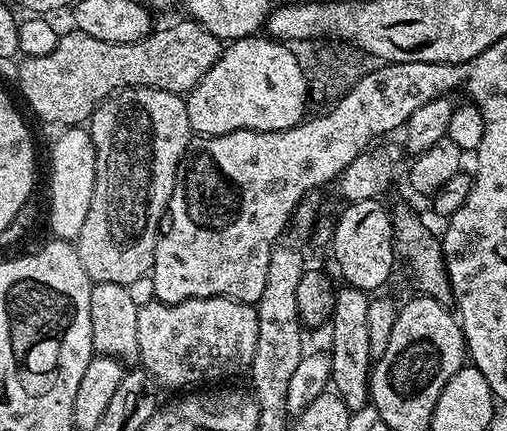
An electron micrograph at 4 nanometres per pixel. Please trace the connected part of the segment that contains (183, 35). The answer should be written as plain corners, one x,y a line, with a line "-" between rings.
181,18
174,28
161,28
149,33
141,39
140,44
135,42
99,42
99,38
91,38
91,34
83,34
76,30
69,30
69,33
58,35
57,45
51,54
46,56
25,56
22,64
17,68
17,84
21,87
21,96
29,103
29,108
41,120
46,120
49,124
61,124
60,126
81,126
88,121
96,110
108,96
112,96
114,92
120,92
123,88
154,88
155,90
167,90
178,94
187,94
196,84
201,81
203,74
207,74
207,70
211,70
211,66
215,66
215,62
221,57
223,51
223,42
215,34
208,32
202,24
196,24
194,20

